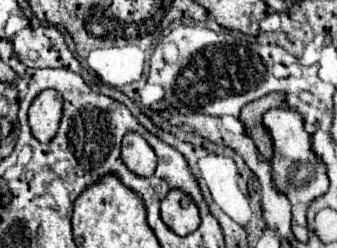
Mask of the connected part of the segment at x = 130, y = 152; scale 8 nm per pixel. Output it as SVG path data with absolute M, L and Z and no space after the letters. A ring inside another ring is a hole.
M125 133L123 143L121 143L121 157L125 165L141 175L141 177L151 177L157 165L157 155L153 147L139 135L139 133Z

